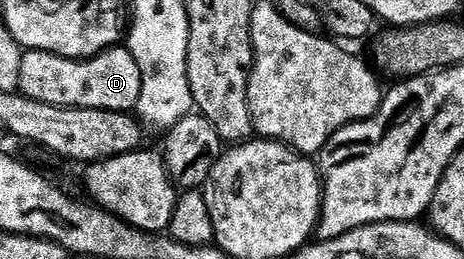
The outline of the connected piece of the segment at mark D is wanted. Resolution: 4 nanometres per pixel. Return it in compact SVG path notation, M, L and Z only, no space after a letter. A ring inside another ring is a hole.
M114 47L96 57L74 59L66 55L44 53L30 49L22 52L19 63L19 92L36 102L52 106L71 106L107 111L133 111L140 95L139 65L128 47ZM77 60L77 61L72 61Z

